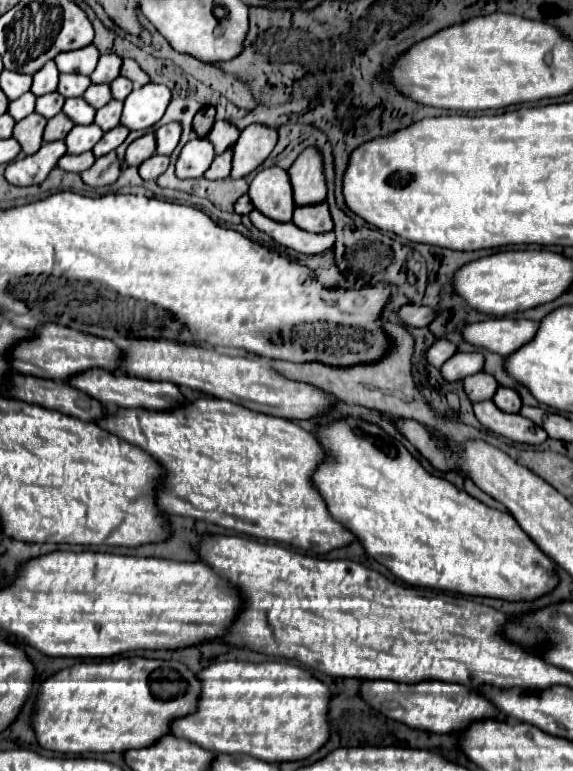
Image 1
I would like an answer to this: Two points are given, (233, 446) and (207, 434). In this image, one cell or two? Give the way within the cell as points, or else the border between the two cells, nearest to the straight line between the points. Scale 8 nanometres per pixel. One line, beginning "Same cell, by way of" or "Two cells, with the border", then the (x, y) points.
Same cell, by way of (221, 444)

